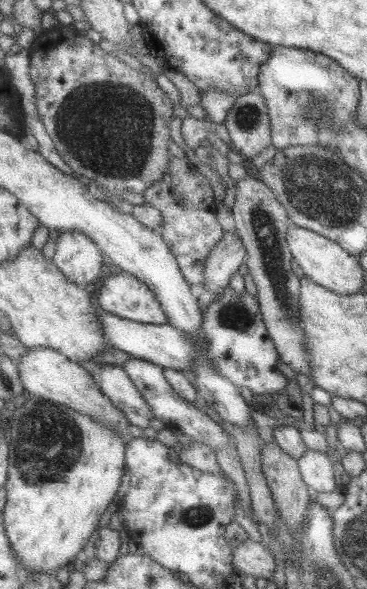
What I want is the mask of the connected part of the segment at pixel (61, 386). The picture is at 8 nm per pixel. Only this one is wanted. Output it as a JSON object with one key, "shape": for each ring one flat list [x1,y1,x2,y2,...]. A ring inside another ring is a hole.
{"shape":[[49,347,29,349,27,355,23,355,19,362,19,372,29,393,69,406,78,414,89,415,103,421,107,427,119,431,127,444,135,439,129,431,131,420,127,418,127,414,115,406,89,370,85,370,81,364,70,359,66,354]]}

